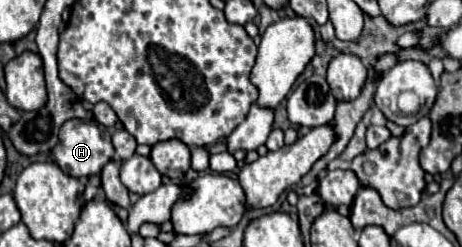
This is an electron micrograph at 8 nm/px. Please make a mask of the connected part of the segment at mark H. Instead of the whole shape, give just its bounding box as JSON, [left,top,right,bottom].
[52,119,114,177]

